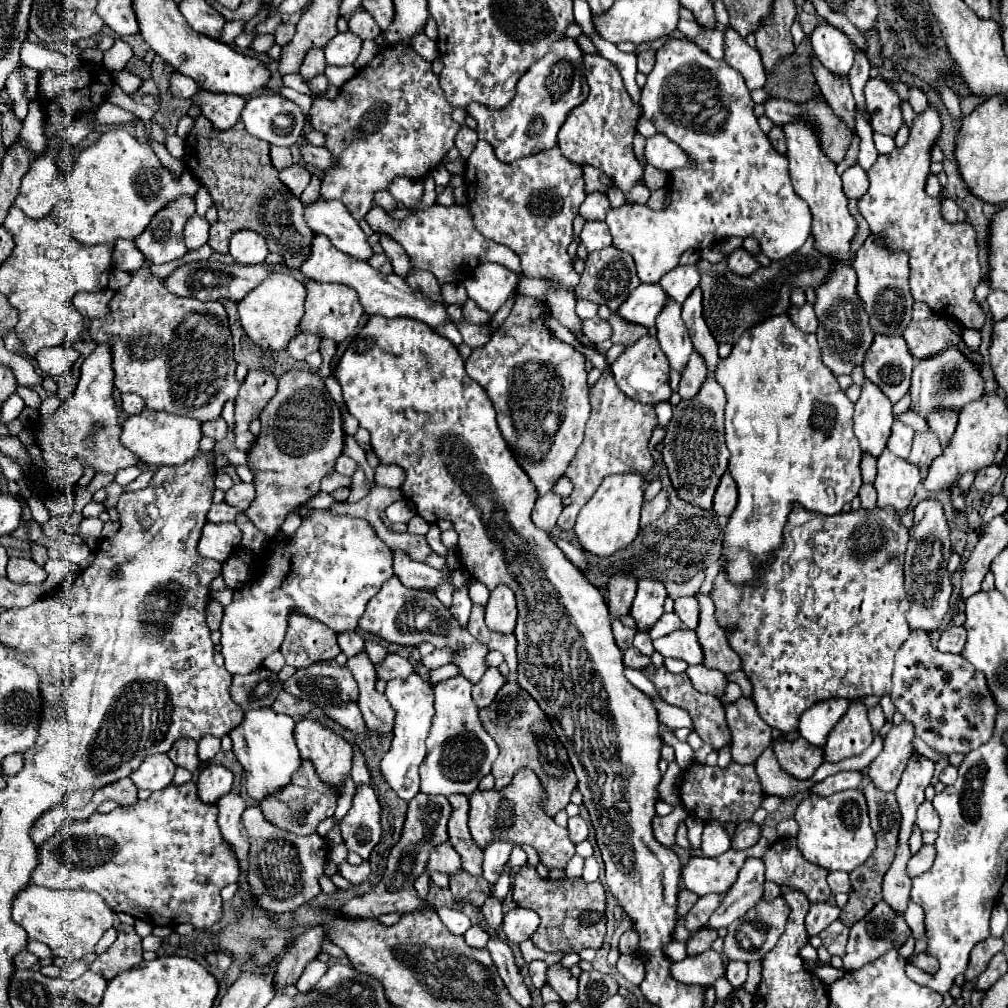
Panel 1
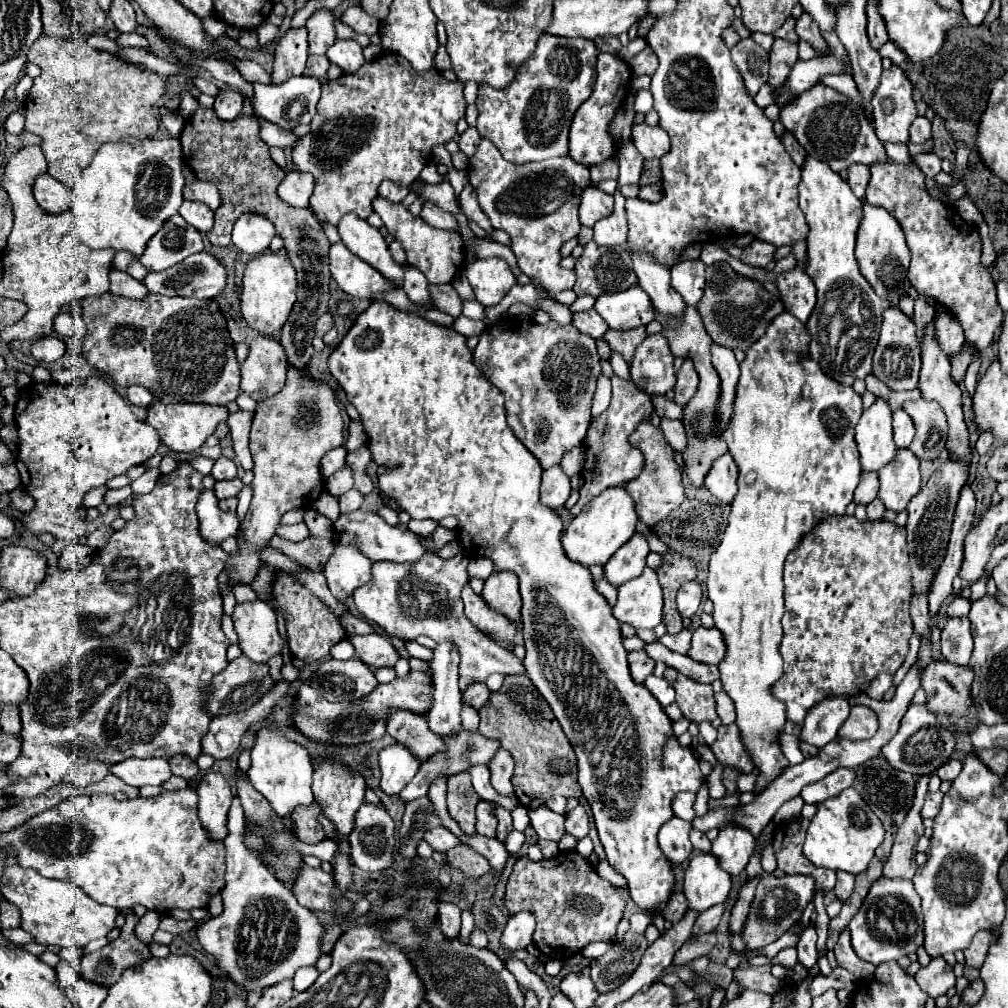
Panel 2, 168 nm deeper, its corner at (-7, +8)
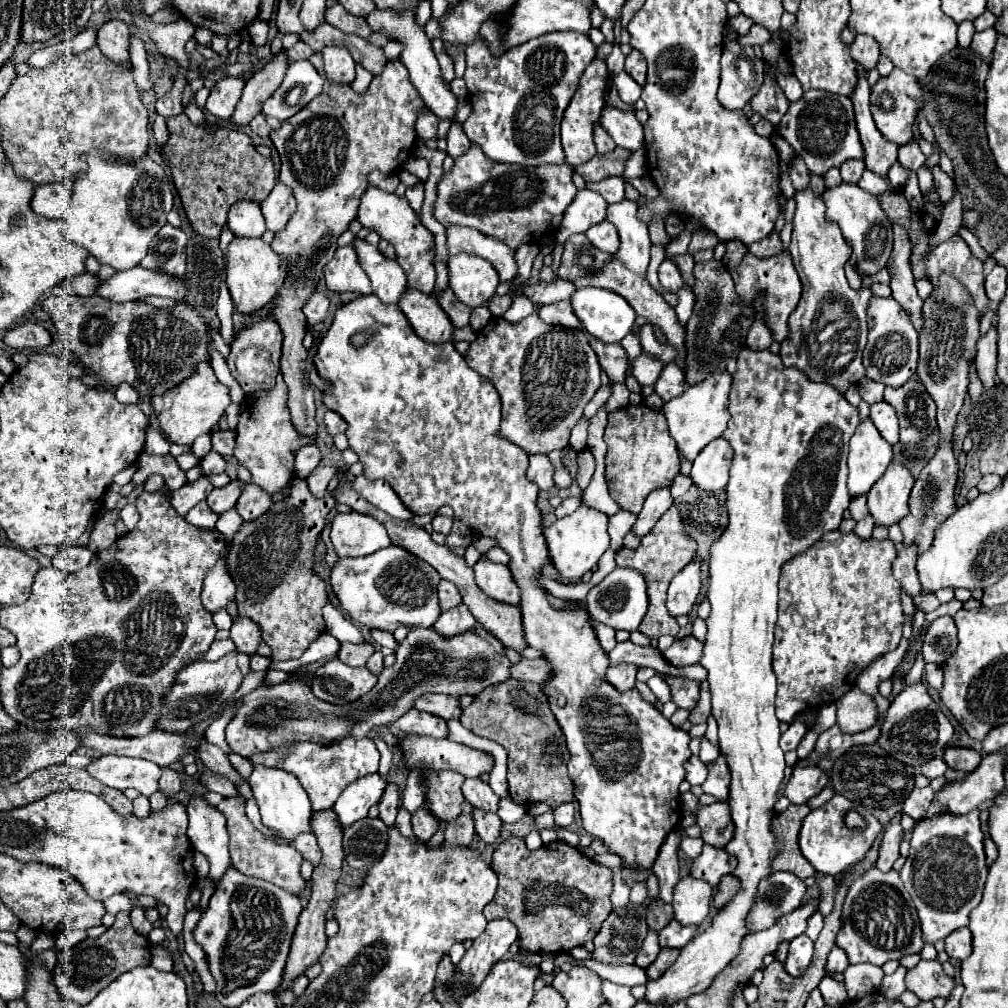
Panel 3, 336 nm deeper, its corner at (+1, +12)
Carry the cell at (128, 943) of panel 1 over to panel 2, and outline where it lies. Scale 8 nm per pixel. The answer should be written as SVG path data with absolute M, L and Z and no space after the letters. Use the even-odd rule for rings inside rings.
M128 912L120 936L108 942L104 948L90 952L82 958L80 976L88 982L110 988L126 968L152 958L148 944L140 942L134 934L134 926L138 924L138 920L140 918L134 912Z

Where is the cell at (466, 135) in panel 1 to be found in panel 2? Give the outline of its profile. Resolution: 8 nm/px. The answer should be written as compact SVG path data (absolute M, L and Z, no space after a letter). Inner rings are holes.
M468 128L468 130L460 136L460 140L458 140L460 150L462 150L468 158L476 152L478 144L480 144L480 134L478 134L478 130L476 130L476 128Z

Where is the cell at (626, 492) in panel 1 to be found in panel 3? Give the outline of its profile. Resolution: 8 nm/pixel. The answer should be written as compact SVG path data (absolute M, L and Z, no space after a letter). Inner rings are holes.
M582 504L574 514L566 516L562 520L556 520L550 528L544 530L552 564L564 576L562 582L566 582L566 580L574 582L574 580L582 578L582 574L592 570L598 564L600 556L610 548L608 518L610 518L608 514L604 514L604 512L600 512L600 510L592 508L592 506Z

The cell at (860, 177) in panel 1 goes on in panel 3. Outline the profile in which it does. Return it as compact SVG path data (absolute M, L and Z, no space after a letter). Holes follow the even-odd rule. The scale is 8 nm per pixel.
M846 160L846 162L840 166L842 180L848 182L848 184L858 184L864 168L866 168L866 166L864 166L864 162L860 162L860 160Z

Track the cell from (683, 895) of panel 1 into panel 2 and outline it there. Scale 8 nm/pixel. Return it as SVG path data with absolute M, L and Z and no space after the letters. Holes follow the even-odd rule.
M678 892L678 894L670 896L670 902L664 906L662 916L664 916L664 920L678 922L678 920L682 920L684 912L686 912L686 898L682 892Z

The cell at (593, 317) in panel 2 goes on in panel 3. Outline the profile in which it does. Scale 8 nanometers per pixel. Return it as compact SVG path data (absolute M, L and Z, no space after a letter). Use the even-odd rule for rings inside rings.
M554 302L548 306L542 306L538 310L538 316L554 326L566 326L566 328L582 328L578 322L578 316L574 314L574 308L570 302Z

